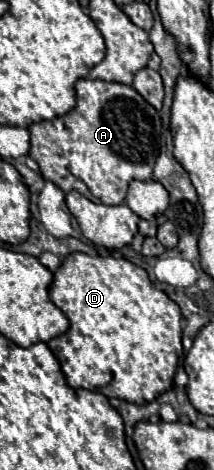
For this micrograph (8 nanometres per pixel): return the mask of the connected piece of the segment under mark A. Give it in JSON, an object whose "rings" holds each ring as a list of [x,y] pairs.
{"rings":[[[81,78],[75,82],[77,104],[71,112],[57,116],[47,122],[37,122],[29,126],[31,148],[29,156],[39,164],[45,180],[63,188],[63,192],[77,190],[89,200],[99,200],[101,204],[121,204],[127,194],[131,180],[149,180],[155,164],[155,148],[159,156],[159,136],[161,120],[157,110],[143,100],[143,96],[127,84],[103,82]]]}

